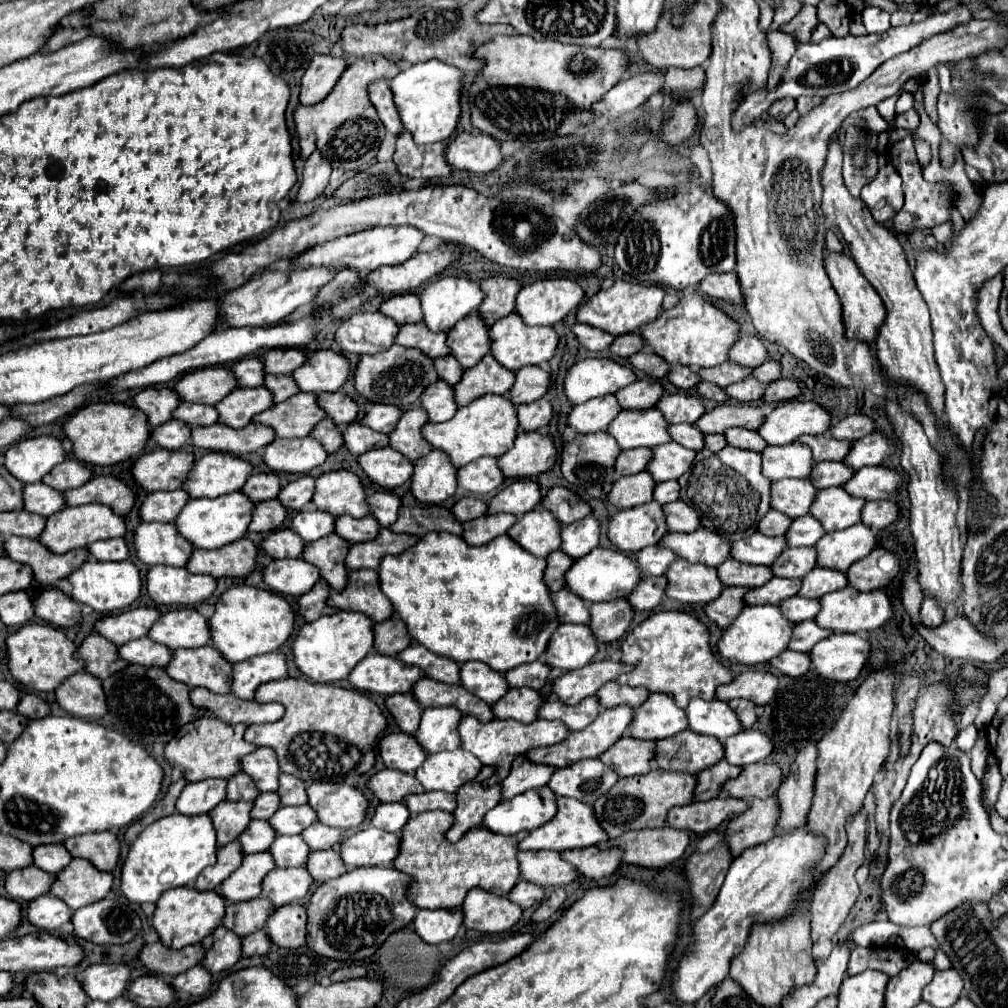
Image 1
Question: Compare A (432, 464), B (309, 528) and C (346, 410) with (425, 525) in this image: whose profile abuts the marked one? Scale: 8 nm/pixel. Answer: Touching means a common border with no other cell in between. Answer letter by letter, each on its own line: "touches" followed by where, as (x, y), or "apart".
A: touches (431, 504)
B: apart
C: apart

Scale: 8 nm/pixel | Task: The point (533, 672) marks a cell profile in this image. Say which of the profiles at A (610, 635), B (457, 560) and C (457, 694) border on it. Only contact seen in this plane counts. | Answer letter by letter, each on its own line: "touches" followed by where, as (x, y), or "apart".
A: apart
B: touches (521, 665)
C: apart

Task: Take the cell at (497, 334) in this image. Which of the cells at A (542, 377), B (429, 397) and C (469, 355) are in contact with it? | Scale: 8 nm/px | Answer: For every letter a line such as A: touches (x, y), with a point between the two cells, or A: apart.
A: touches (532, 364)
B: apart
C: touches (491, 339)

